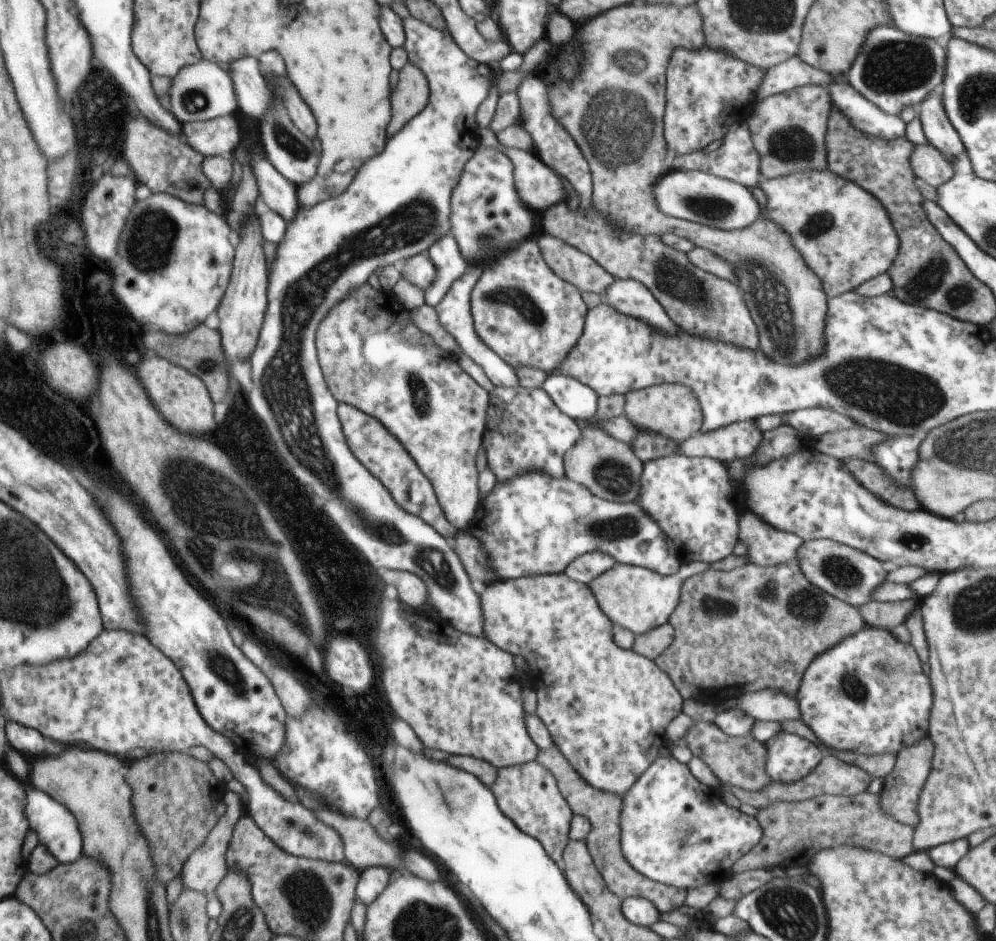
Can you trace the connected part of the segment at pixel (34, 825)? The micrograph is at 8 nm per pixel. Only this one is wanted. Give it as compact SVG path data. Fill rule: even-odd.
M31 790L26 806L31 828L38 834L41 844L44 844L56 856L60 863L75 863L84 854L84 837L80 831L80 825L76 816L57 800L45 796L43 792Z

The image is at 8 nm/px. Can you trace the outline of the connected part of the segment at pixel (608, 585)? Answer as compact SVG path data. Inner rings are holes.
M708 562L683 563L675 575L663 576L656 572L623 563L615 563L609 571L593 579L588 587L597 604L613 625L629 630L634 636L661 627L668 622L680 598L680 588L688 576L711 569Z

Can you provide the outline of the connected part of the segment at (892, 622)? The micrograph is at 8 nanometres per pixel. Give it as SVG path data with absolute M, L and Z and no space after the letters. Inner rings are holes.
M905 599L895 602L866 603L857 607L857 610L865 624L890 631L893 627L903 623L916 607L919 608L919 601Z

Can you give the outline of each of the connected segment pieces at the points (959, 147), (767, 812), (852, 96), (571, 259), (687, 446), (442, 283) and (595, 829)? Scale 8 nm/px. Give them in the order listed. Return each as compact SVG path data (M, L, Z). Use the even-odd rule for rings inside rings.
M939 92L930 93L916 108L926 141L946 159L960 159L964 146L958 132L949 124Z
M867 790L850 797L821 795L800 802L775 801L758 807L754 817L763 834L751 851L733 862L733 874L759 869L782 872L789 866L808 866L816 853L839 845L859 846L899 860L913 852L913 828L889 816L880 807L880 796Z
M838 73L837 75L831 75L831 83L828 83L825 89L828 90L828 97L830 98L830 104L833 107L837 107L843 114L850 120L850 123L864 133L870 135L877 135L885 140L893 140L904 136L904 132L907 130L907 125L898 116L891 116L882 113L880 109L876 107L872 102L865 100L856 89L854 89L848 81L844 78L845 74Z
M537 234L537 244L549 268L561 280L576 285L582 293L601 294L614 282L611 273L597 264L580 249L573 248L561 239Z
M754 420L737 421L724 427L711 429L708 433L697 431L695 435L679 442L675 453L686 457L711 457L723 463L730 463L731 461L747 459L754 453L761 440L762 434L758 431Z
M450 234L436 240L426 252L436 266L436 279L424 290L424 304L434 307L445 296L451 283L465 272L467 264Z
M555 745L539 750L536 761L546 768L556 780L557 788L569 805L573 815L583 815L590 822L590 831L586 834L585 844L593 864L599 870L608 888L622 900L627 897L643 897L660 913L683 905L685 890L670 887L639 874L624 858L620 849L620 808L622 797L618 794L597 790L587 784Z

